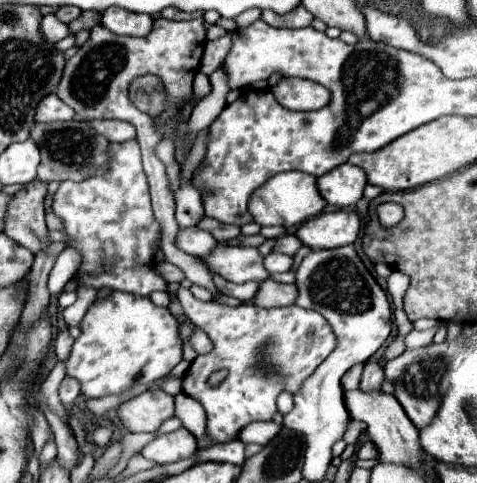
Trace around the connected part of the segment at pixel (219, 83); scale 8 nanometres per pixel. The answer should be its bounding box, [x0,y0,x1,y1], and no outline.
[189,68,231,136]

